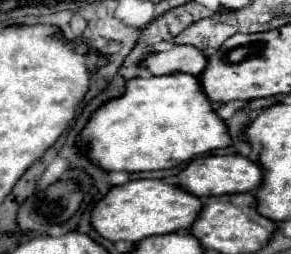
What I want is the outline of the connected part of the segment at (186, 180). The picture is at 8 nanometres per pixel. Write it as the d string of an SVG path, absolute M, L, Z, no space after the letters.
M207 155L207 157L195 157L193 161L189 161L187 167L177 175L177 179L181 189L189 191L199 199L205 199L211 195L255 191L261 185L261 169L257 163L249 161L243 155Z

